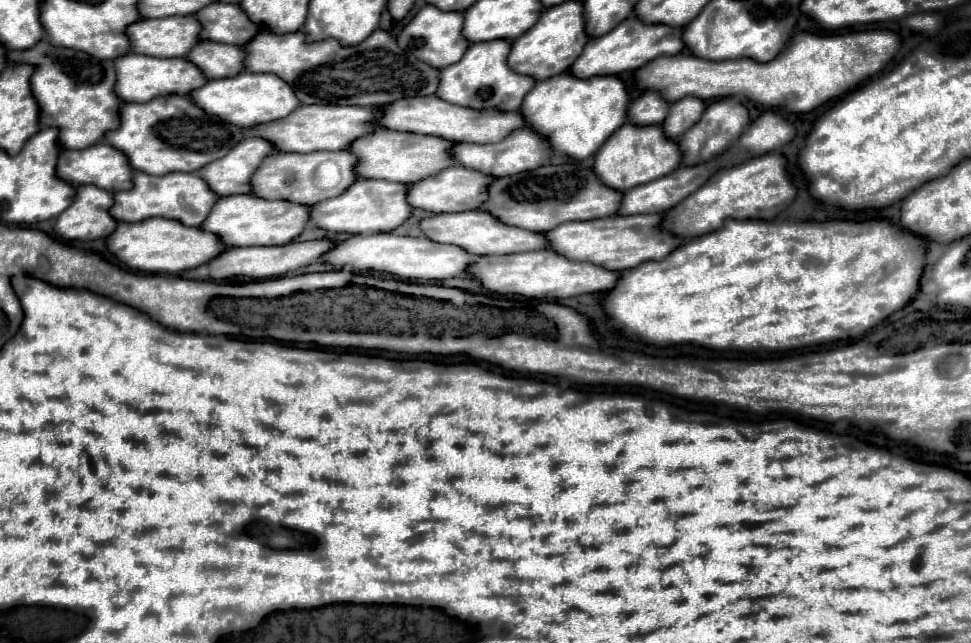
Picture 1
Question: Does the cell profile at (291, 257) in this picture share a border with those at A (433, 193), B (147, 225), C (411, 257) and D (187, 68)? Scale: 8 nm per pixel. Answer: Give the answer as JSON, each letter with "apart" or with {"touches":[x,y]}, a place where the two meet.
{"A":"apart","B":{"touches":[214,256]},"C":{"touches":[326,251]},"D":"apart"}

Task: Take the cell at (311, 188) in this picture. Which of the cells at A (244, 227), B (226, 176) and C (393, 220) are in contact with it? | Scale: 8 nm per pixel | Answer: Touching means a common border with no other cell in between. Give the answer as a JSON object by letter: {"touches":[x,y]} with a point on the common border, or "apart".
{"A":{"touches":[278,199]},"B":{"touches":[256,169]},"C":{"touches":[336,195]}}

